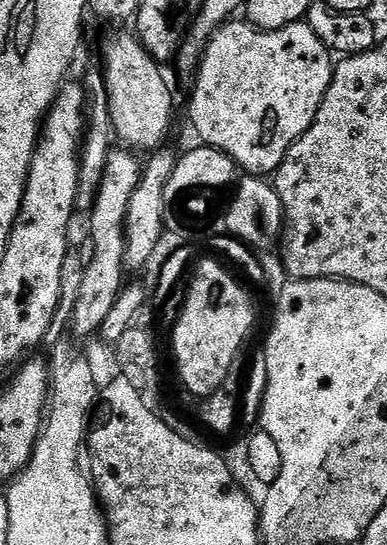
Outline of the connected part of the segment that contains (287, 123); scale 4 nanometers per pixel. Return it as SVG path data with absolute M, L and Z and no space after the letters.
M231 20L220 26L208 42L207 49L203 52L203 60L199 63L199 69L193 78L195 87L191 90L191 122L195 125L196 132L199 133L198 141L200 143L212 146L214 150L225 152L235 161L236 167L243 169L244 166L247 169L244 171L248 175L271 176L278 171L279 166L283 163L283 157L287 155L291 145L314 124L317 108L321 108L321 100L331 83L333 73L331 58L333 59L333 54L325 44L321 44L321 40L317 40L313 28L309 28L306 21L294 22L280 30L260 30L246 21L235 21L239 20Z

